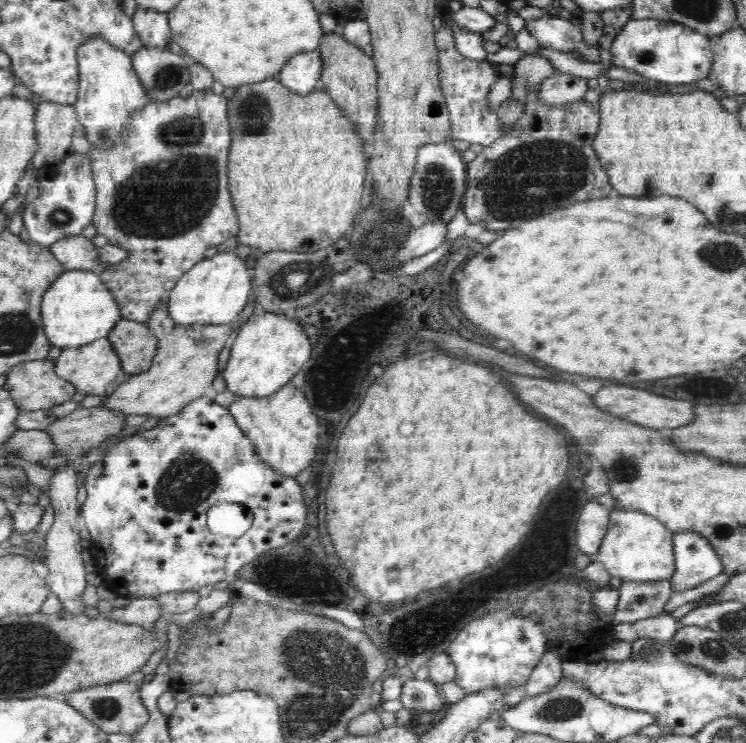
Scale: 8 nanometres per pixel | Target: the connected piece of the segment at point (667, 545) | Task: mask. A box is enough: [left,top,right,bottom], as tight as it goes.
[592,510,676,582]

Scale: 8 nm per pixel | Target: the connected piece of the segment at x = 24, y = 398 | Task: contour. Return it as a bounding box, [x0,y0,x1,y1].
[3,359,77,412]

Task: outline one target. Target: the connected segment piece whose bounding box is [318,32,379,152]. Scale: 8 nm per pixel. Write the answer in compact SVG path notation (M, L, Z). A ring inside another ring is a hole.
M336 32L326 34L319 43L318 50L324 66L328 66L328 68L322 68L319 87L323 88L332 97L334 103L342 108L346 116L356 123L356 133L363 138L366 152L368 152L370 134L374 134L374 126L378 120L378 74L375 61L372 56L366 56L362 49L358 49L356 44L348 43L344 37L336 36Z

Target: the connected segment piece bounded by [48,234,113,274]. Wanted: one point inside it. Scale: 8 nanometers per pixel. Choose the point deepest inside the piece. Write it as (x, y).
(78, 253)

